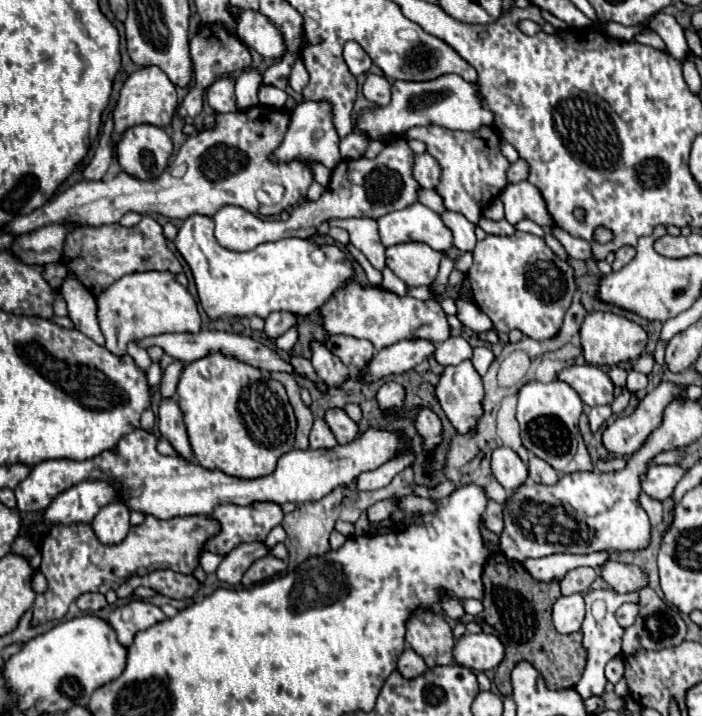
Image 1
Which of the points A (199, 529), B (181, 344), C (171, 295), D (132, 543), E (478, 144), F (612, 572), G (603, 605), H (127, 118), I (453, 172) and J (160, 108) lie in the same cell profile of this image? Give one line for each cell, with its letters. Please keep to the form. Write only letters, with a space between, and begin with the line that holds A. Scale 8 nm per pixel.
A D
B
C
E I
F
G
H J

